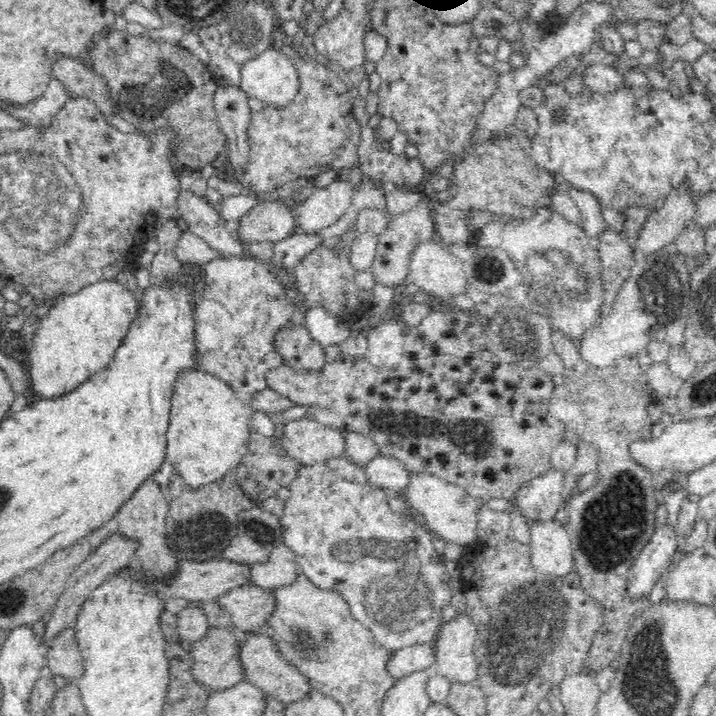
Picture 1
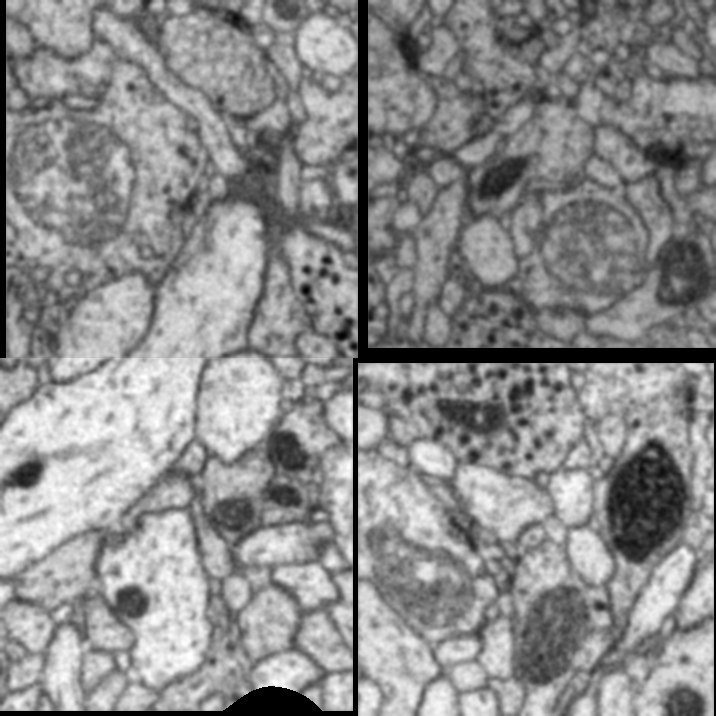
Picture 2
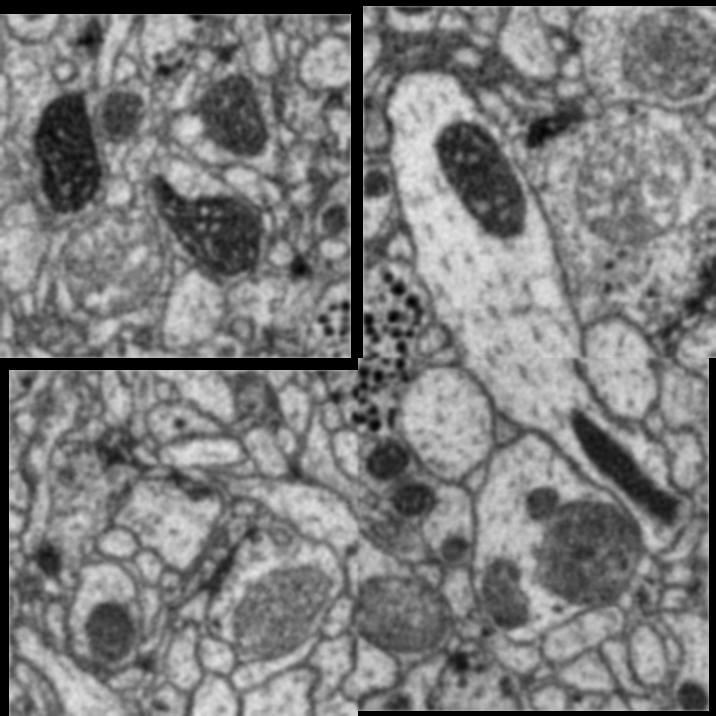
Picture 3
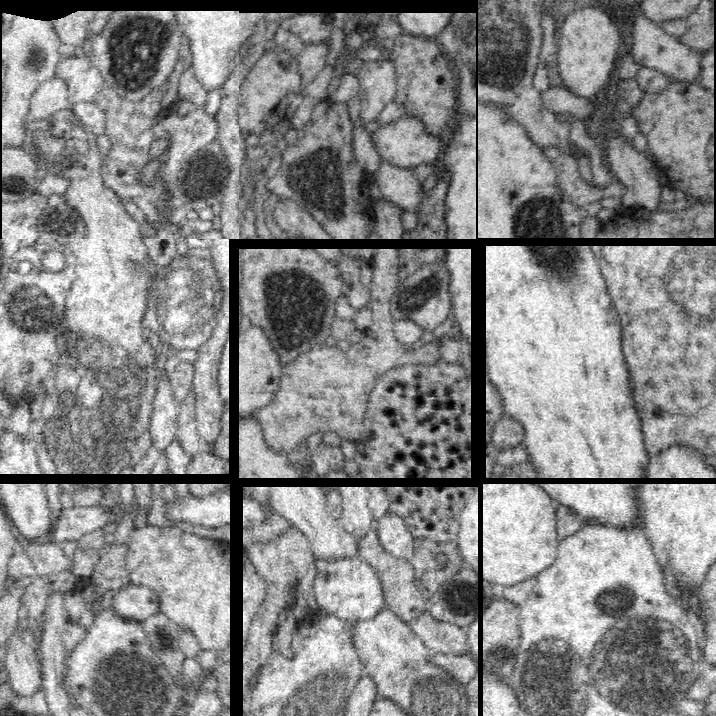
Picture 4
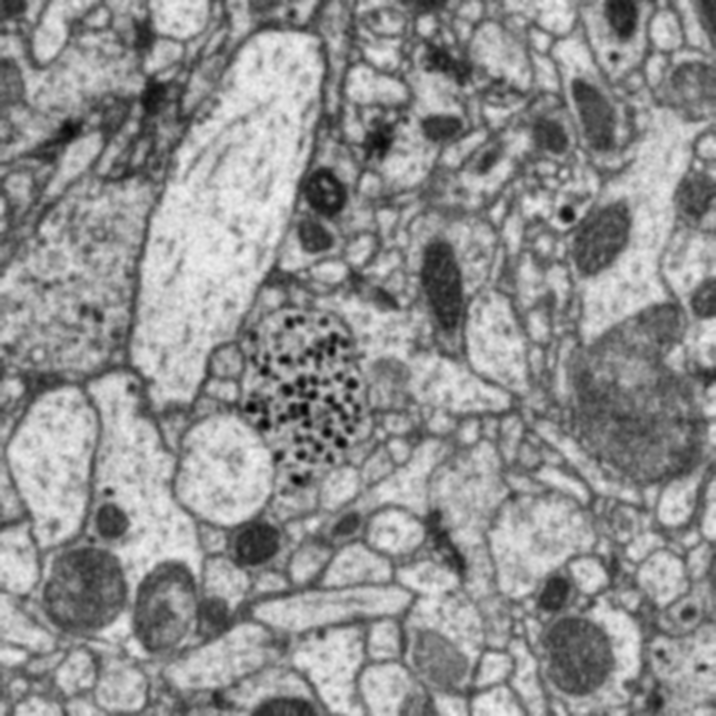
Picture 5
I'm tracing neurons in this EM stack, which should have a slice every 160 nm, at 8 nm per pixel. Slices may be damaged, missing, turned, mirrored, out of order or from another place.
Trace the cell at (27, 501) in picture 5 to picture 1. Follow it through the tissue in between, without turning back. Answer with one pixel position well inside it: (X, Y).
(81, 337)

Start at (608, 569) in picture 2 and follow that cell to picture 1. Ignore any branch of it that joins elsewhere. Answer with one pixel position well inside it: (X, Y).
(550, 548)

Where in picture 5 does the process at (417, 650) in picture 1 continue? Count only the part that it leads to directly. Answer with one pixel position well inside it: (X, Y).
(495, 668)

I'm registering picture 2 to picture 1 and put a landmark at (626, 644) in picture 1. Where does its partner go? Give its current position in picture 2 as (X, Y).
(653, 642)

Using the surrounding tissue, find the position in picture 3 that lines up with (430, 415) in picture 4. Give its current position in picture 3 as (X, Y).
(378, 331)

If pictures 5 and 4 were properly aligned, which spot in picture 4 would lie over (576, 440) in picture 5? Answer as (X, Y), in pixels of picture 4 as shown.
(146, 465)

